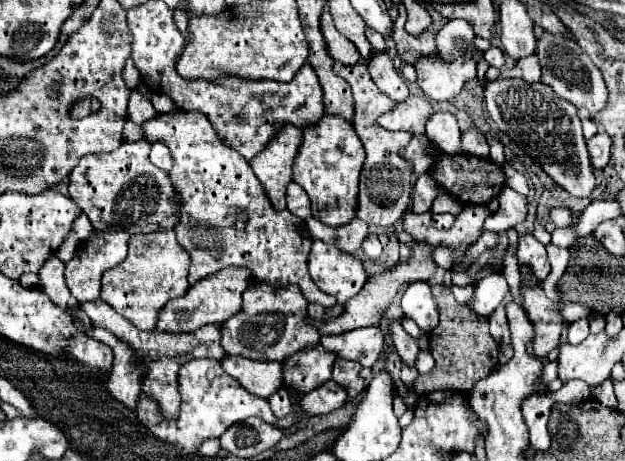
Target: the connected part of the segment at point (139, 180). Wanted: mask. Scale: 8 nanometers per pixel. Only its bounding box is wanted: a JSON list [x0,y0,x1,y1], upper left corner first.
[69,139,181,233]

